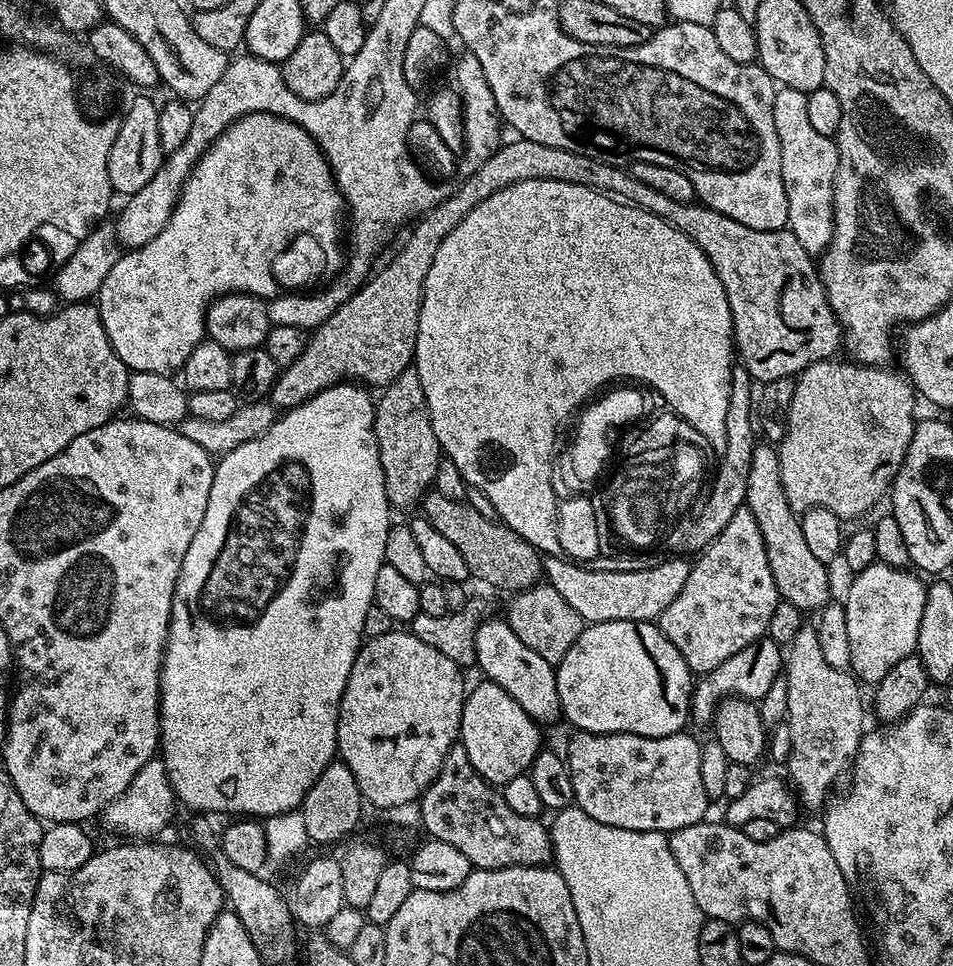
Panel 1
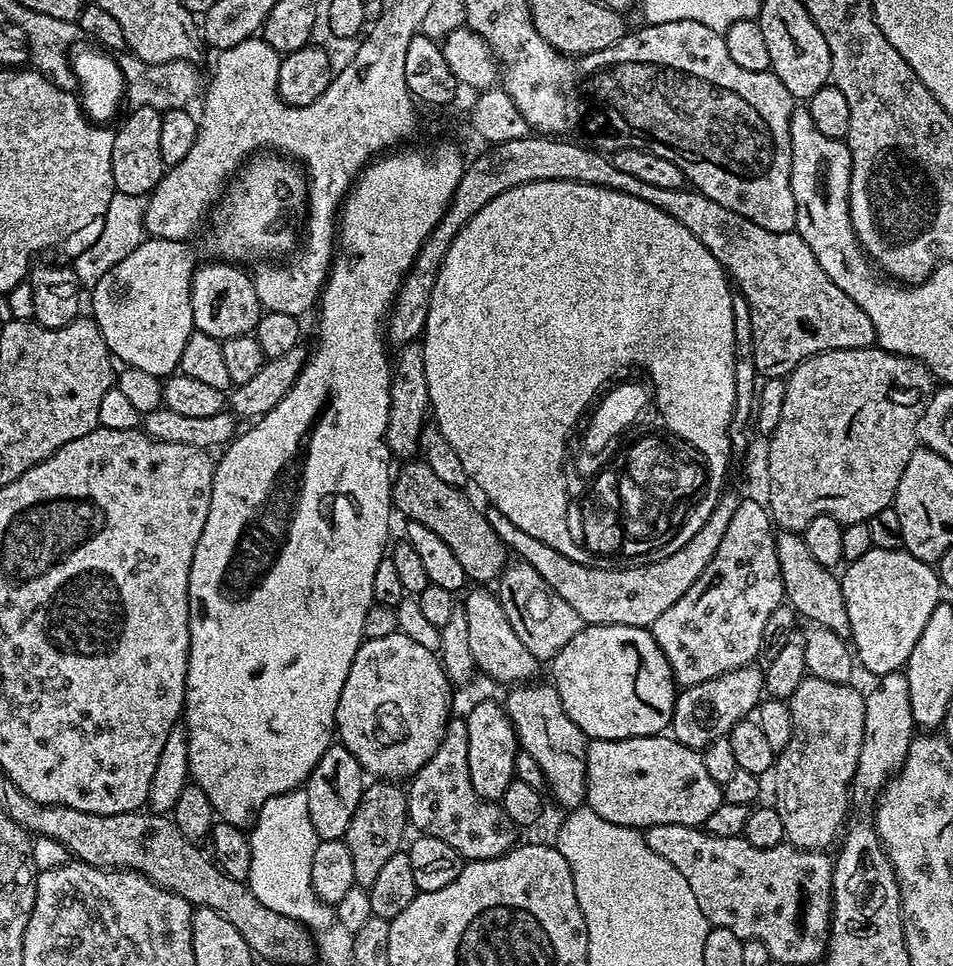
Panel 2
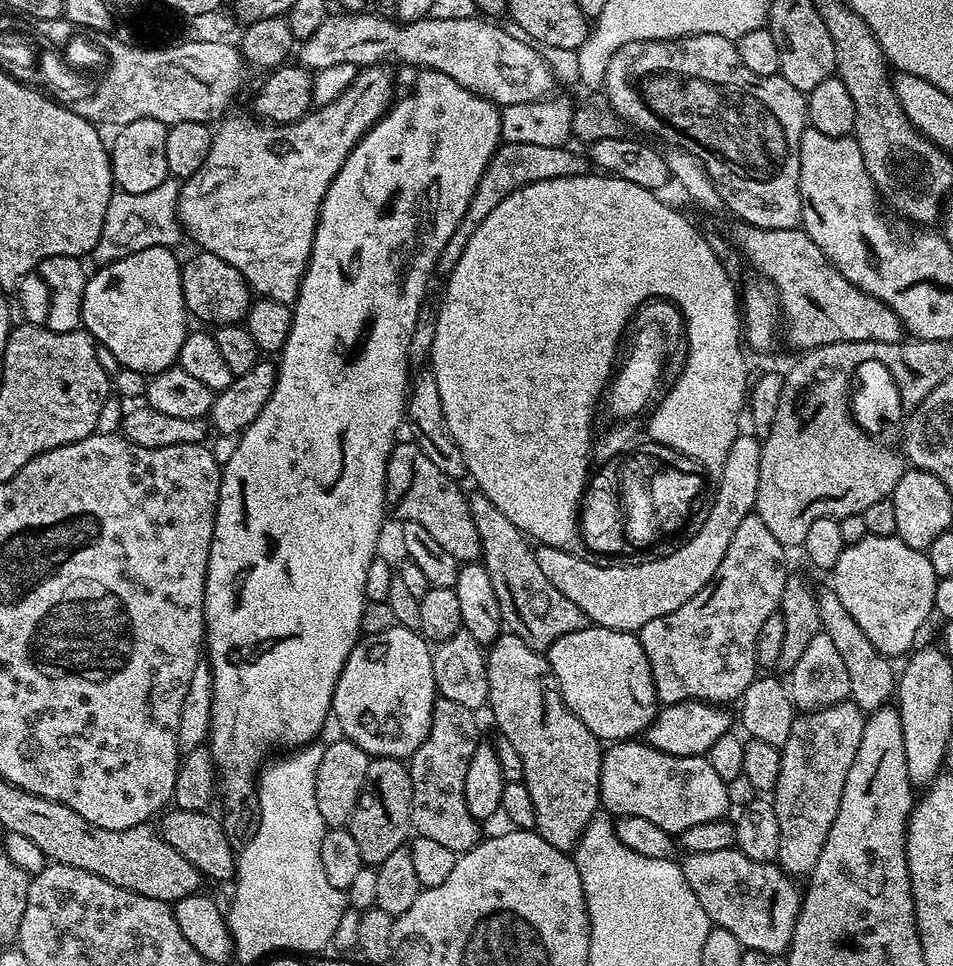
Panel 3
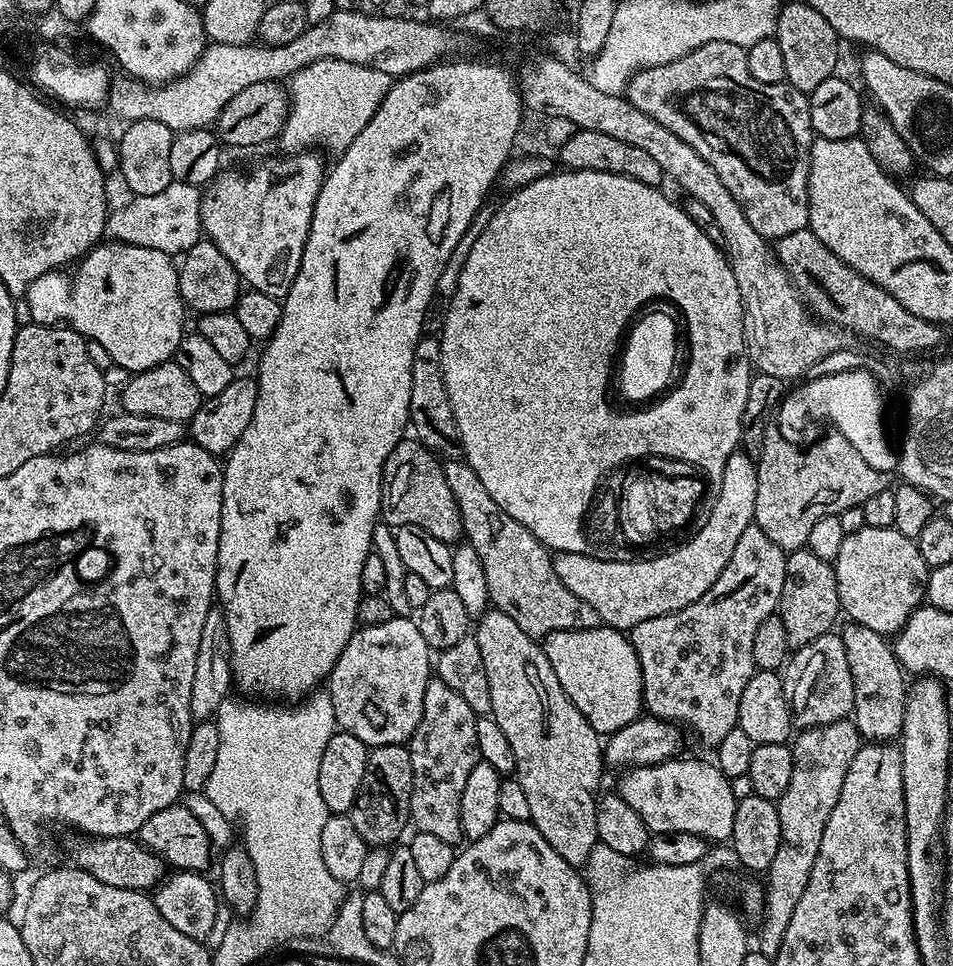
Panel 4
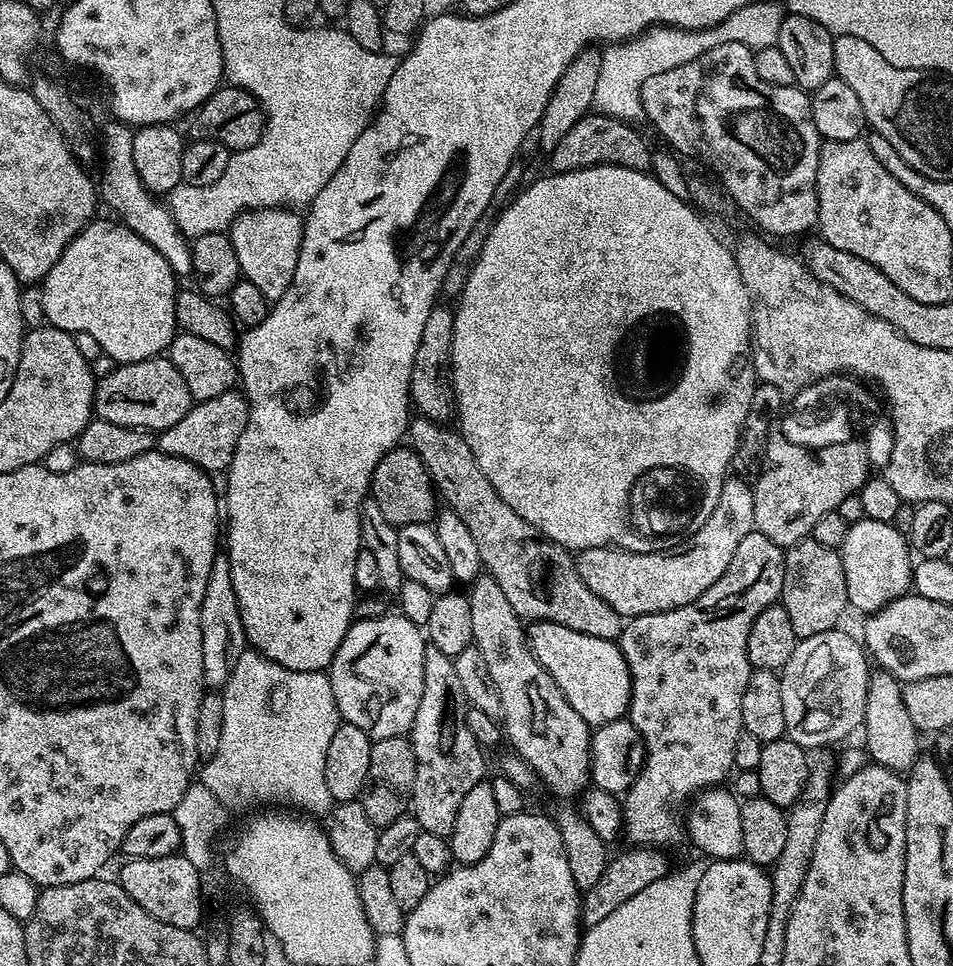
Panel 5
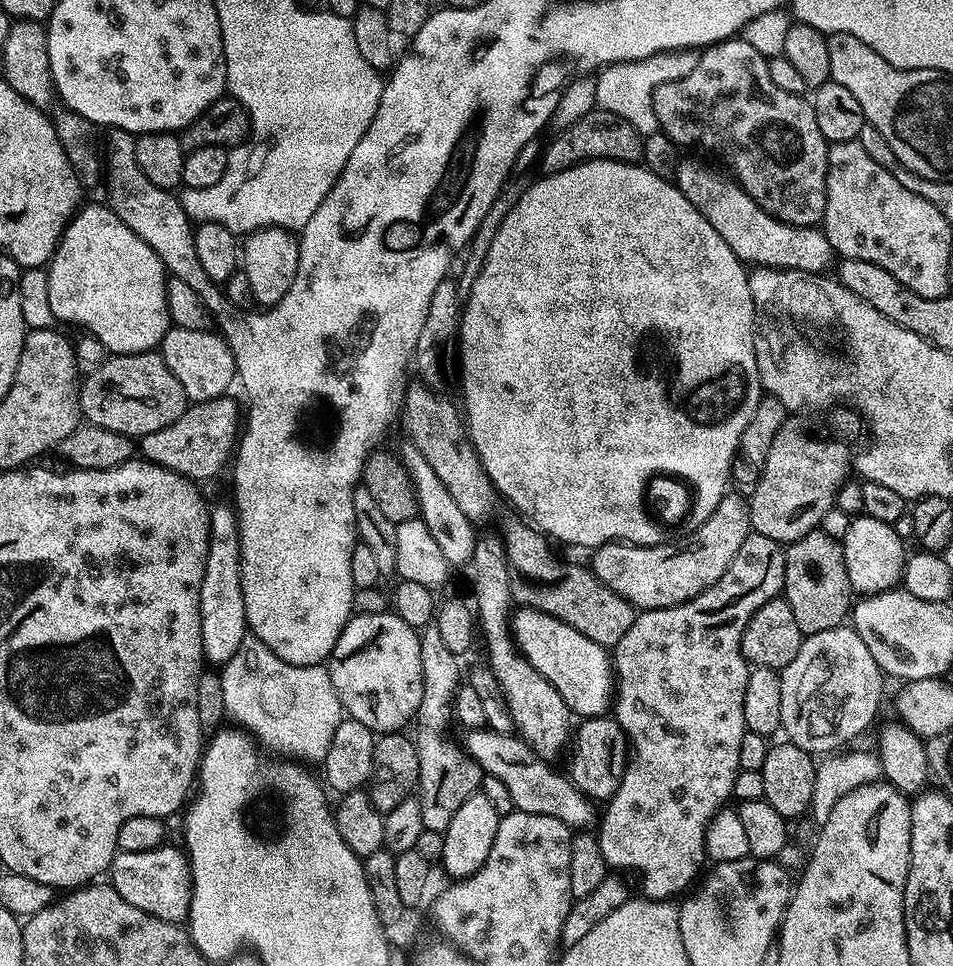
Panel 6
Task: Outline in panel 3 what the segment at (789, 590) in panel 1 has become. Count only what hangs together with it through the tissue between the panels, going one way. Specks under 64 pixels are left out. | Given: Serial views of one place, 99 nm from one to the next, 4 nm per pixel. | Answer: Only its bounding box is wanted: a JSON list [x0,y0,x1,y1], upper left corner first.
[818,590,898,713]

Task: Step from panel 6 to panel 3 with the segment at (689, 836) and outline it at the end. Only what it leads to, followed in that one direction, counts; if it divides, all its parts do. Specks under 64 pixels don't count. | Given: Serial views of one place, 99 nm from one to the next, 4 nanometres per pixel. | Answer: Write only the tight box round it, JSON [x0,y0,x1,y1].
[638,514,790,706]

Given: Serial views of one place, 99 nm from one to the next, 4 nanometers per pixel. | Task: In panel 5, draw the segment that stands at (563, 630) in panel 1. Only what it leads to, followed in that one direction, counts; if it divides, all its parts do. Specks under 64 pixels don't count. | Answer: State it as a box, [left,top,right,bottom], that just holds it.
[407,415,626,641]

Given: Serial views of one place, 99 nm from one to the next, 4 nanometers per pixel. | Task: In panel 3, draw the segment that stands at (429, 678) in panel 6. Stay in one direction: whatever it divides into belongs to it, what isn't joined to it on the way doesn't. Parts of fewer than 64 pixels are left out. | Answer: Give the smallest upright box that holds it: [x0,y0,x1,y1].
[407,698,482,853]

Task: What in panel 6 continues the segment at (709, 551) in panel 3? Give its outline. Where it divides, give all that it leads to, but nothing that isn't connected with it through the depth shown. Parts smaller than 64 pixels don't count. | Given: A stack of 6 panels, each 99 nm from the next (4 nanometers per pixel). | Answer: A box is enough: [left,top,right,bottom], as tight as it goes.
[590,494,752,610]

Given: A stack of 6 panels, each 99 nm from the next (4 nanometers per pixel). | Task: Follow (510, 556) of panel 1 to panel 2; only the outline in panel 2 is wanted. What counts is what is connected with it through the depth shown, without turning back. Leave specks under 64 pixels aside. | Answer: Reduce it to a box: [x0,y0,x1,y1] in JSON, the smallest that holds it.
[392,458,510,582]

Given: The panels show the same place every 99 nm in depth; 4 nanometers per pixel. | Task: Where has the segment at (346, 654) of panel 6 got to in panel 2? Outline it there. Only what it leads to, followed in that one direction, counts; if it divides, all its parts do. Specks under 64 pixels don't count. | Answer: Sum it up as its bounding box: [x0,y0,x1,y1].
[335,630,452,782]

